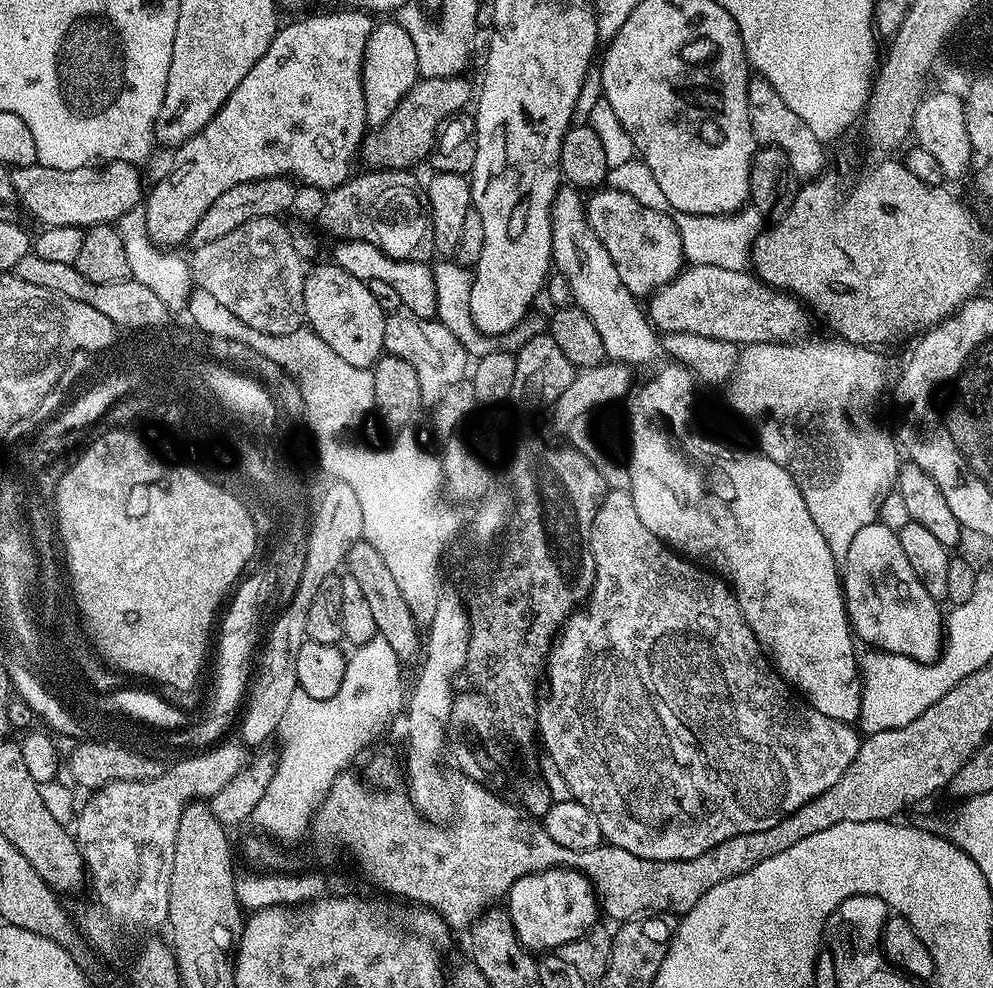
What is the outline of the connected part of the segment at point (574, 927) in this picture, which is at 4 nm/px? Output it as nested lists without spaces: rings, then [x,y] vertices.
[[[547,868],[544,872],[535,872],[518,878],[518,882],[514,882],[514,886],[506,893],[507,900],[506,915],[516,939],[524,945],[525,949],[536,954],[543,954],[566,942],[578,939],[585,930],[597,923],[598,901],[595,891],[591,883],[575,868]]]

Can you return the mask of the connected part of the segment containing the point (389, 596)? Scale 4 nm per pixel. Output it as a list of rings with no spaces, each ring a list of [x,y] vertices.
[[[365,542],[357,543],[347,552],[346,568],[347,566],[347,571],[354,578],[354,582],[358,582],[358,586],[362,586],[362,594],[366,594],[366,602],[370,602],[377,633],[384,636],[386,642],[394,648],[394,652],[402,664],[408,664],[415,657],[417,659],[422,650],[420,632],[411,617],[410,607],[403,601],[398,585],[390,576],[378,551],[374,546]]]

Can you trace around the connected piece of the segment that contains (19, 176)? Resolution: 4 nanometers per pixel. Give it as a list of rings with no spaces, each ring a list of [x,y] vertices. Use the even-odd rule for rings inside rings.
[[[123,160],[105,163],[95,172],[95,167],[83,168],[48,168],[39,162],[31,164],[29,168],[11,169],[10,179],[15,199],[21,200],[28,207],[32,216],[37,216],[44,226],[74,226],[89,229],[93,224],[112,224],[118,222],[127,212],[133,211],[141,203],[140,176],[135,167],[129,166]]]

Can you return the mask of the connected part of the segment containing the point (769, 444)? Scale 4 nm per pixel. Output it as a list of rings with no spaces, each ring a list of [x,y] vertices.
[[[845,342],[836,343],[838,345],[798,343],[749,344],[741,347],[736,366],[726,384],[728,400],[732,403],[733,410],[752,427],[752,432],[756,435],[757,442],[760,443],[760,446],[758,446],[759,451],[765,456],[769,456],[774,462],[778,462],[778,466],[782,466],[792,475],[798,490],[802,494],[802,498],[806,502],[806,510],[810,510],[810,518],[814,518],[814,526],[818,526],[818,530],[822,530],[822,538],[826,538],[826,542],[830,546],[830,554],[839,557],[841,554],[848,553],[850,544],[854,542],[854,538],[858,538],[858,530],[877,523],[880,504],[885,496],[893,491],[902,467],[902,459],[900,460],[899,454],[896,453],[895,442],[874,421],[851,420],[848,417],[852,412],[852,408],[866,403],[883,386],[884,360],[879,356],[879,351],[873,350],[871,347],[859,347]]]

